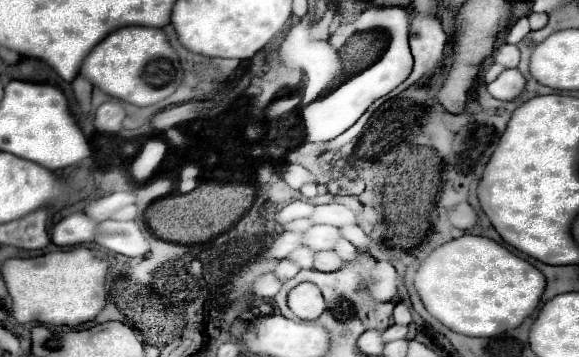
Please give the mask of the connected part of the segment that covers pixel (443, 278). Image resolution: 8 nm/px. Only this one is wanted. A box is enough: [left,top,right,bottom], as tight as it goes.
[415,235,545,337]

